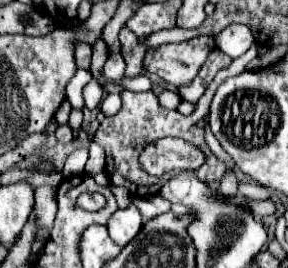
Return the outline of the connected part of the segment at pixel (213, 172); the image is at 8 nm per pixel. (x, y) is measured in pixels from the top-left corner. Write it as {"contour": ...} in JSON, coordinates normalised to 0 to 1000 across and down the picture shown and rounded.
{"contour":[[[878,168],[865,198],[837,205],[837,213],[830,213],[823,228],[809,228],[788,257],[767,257],[767,265],[747,280],[740,310],[719,325],[712,347],[677,392],[670,429],[656,429],[656,437],[628,429],[622,414],[566,407],[566,399],[552,392],[545,354],[538,354],[531,340],[510,340],[510,347],[420,340],[420,362],[427,362],[427,399],[420,399],[420,414],[413,414],[406,429],[392,429],[392,437],[372,437],[372,444],[344,466],[344,481],[330,489],[330,504],[323,504],[323,526],[344,534],[344,541],[365,556],[365,571],[372,571],[372,653],[378,653],[385,683],[392,683],[399,698],[434,698],[441,713],[455,713],[462,735],[545,728],[545,720],[552,720],[552,690],[559,690],[559,683],[552,683],[552,660],[524,660],[524,653],[510,653],[503,638],[490,638],[483,616],[476,616],[476,586],[483,586],[483,571],[490,571],[517,534],[531,534],[531,526],[552,519],[552,511],[628,511],[628,519],[649,519],[649,526],[677,534],[677,541],[684,541],[691,556],[705,556],[705,571],[719,578],[712,616],[705,616],[698,631],[684,631],[677,653],[684,653],[698,675],[719,675],[719,683],[760,675],[760,668],[774,660],[774,646],[781,646],[781,608],[774,608],[753,578],[733,571],[733,556],[726,556],[719,534],[712,534],[712,489],[705,489],[698,474],[684,474],[684,451],[701,444],[705,429],[726,418],[729,388],[747,354],[747,340],[753,340],[753,325],[760,325],[781,295],[844,272],[844,265],[858,257],[865,228],[885,220],[885,205],[892,205],[892,168]]]}

